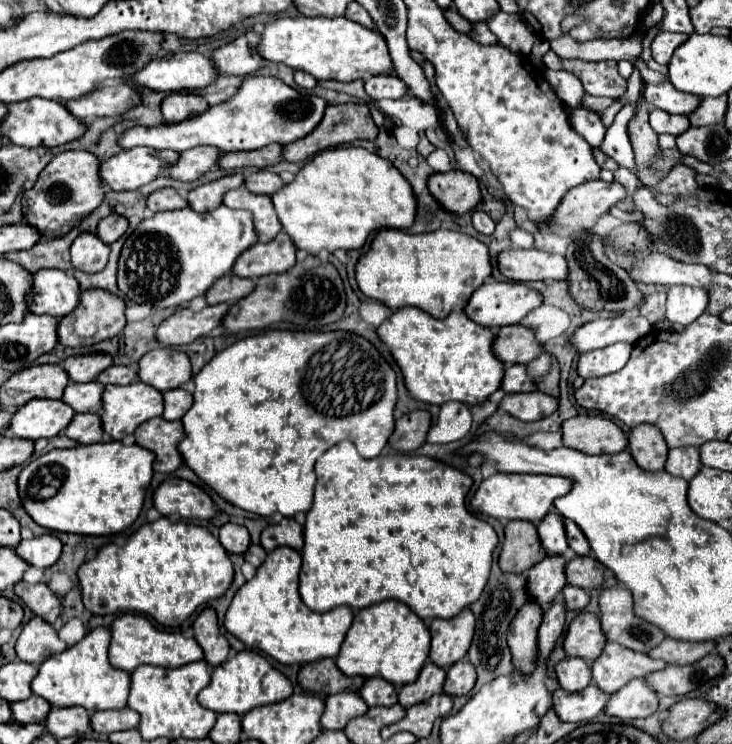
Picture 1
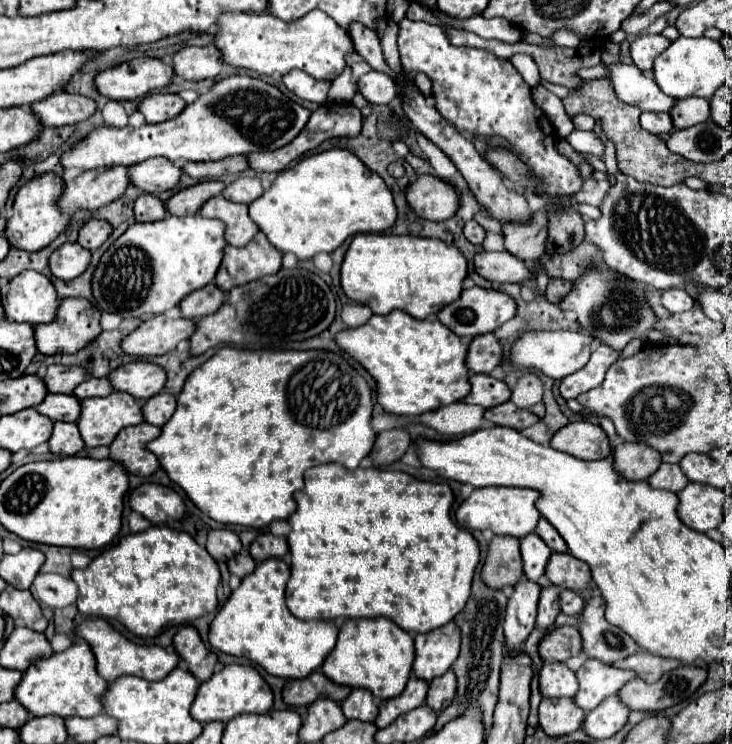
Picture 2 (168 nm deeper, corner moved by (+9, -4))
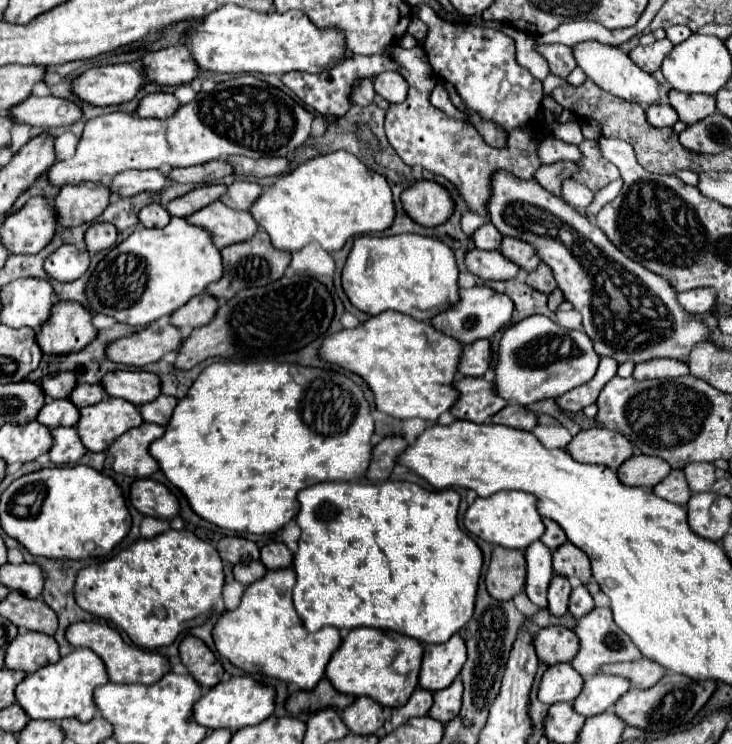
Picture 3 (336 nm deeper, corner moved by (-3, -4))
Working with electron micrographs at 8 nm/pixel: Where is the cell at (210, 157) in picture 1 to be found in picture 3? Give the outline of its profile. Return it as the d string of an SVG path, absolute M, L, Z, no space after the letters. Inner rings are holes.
M148 169L148 171L124 171L118 173L108 181L110 189L114 189L120 197L132 197L142 191L164 191L172 181L162 169Z

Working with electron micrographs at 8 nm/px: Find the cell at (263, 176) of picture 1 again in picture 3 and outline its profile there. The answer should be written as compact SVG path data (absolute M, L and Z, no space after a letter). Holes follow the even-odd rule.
M234 181L228 187L228 193L224 193L224 197L220 197L220 201L232 209L250 209L256 199L262 195L262 187L254 181Z

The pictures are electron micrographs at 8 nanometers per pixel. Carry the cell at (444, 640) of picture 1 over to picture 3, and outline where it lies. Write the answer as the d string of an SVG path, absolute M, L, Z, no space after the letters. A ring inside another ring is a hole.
M456 633L444 645L424 645L420 685L428 691L448 687L466 661L464 639Z

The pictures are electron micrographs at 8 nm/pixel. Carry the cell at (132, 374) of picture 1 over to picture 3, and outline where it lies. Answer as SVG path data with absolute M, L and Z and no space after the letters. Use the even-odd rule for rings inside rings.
M82 383L78 385L72 395L70 395L70 401L78 407L88 407L88 405L94 405L98 401L102 401L106 395L104 387L98 383L98 385L88 385L88 383Z

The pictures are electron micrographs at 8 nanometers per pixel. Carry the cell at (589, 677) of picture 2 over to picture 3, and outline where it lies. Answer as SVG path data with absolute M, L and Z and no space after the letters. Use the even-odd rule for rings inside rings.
M596 673L584 681L582 693L574 701L574 709L584 715L592 717L598 713L608 711L626 691L630 689L630 681L620 675L606 675Z

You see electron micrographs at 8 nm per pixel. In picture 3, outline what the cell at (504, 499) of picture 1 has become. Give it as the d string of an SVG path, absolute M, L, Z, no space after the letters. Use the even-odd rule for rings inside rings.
M500 491L490 497L478 497L464 515L464 525L470 533L478 535L480 539L502 545L508 549L526 549L530 543L538 541L544 533L544 523L536 507L538 499L524 491Z

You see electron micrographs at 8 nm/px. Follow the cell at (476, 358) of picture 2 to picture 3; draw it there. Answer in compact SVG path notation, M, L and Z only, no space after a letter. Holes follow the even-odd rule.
M480 339L464 347L458 371L468 377L480 377L486 375L486 369L490 369L490 365L492 365L492 345L488 339Z

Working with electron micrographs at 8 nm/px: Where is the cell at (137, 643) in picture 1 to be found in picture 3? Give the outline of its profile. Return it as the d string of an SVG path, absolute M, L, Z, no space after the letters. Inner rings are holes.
M96 621L74 623L66 631L66 639L70 641L72 647L88 647L88 649L92 649L104 661L112 683L144 683L144 685L152 685L152 683L160 681L170 671L168 657L164 657L160 653L154 653L154 651L140 649L136 645L128 645L120 637L120 633L114 627L106 625L106 623L96 623Z

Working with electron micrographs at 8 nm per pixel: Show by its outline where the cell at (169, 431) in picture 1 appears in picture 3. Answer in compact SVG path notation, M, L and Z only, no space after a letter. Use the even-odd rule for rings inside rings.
M142 423L140 427L134 427L120 435L112 445L110 453L114 455L114 465L112 469L122 475L130 477L150 477L152 473L158 471L158 461L150 455L148 447L154 439L164 435L162 425L154 423Z

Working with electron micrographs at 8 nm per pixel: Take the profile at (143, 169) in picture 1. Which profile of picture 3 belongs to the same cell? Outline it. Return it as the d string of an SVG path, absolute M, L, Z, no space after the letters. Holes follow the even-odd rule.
M82 183L64 185L54 201L58 225L76 227L82 223L92 223L110 203L114 191L104 183Z

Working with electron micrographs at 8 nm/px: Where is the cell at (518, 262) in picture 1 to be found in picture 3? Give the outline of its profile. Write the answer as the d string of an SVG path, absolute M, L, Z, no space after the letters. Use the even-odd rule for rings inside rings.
M470 249L466 255L466 267L470 273L478 275L480 279L494 279L494 281L508 281L520 273L520 267L506 259L502 251L480 251Z

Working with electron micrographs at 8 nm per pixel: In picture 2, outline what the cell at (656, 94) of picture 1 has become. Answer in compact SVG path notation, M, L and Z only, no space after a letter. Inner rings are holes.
M610 63L608 81L614 87L616 97L626 105L636 105L642 111L670 111L676 99L660 91L654 79L648 79L636 65Z

